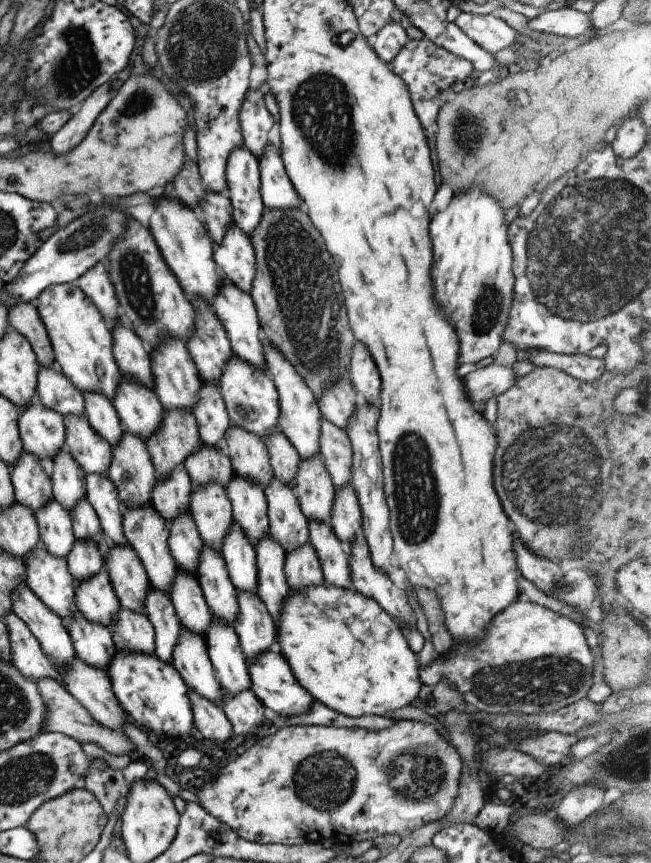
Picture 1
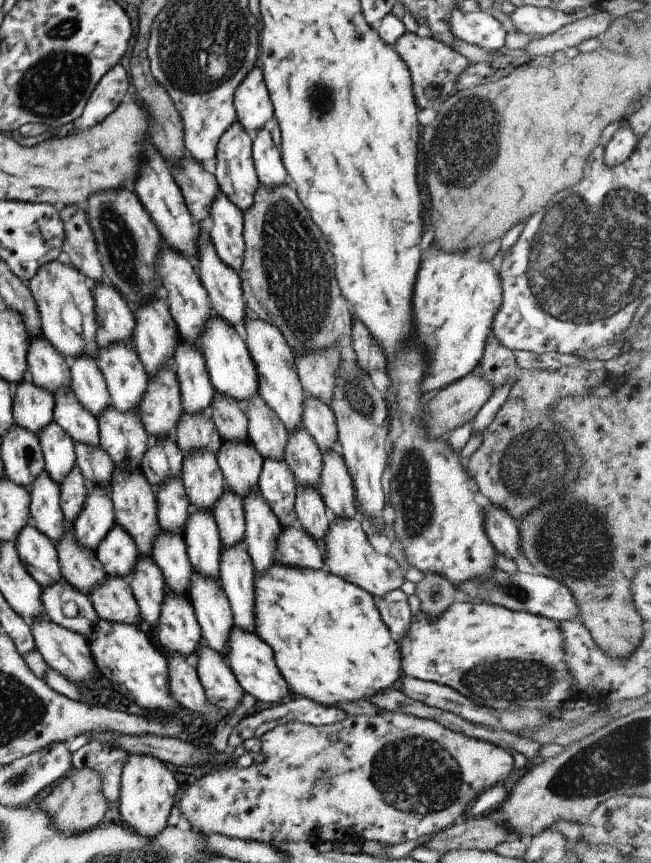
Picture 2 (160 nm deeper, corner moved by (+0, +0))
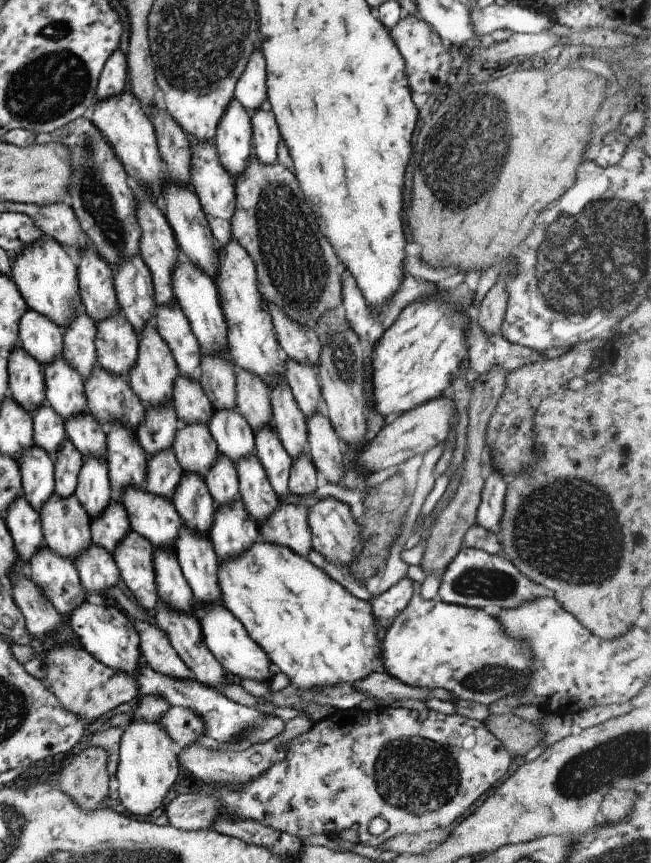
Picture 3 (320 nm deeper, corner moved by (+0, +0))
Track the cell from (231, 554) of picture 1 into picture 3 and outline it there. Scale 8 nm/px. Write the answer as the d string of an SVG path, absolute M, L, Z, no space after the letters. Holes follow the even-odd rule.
M218 452L213 464L204 474L204 483L216 505L239 499L234 462Z

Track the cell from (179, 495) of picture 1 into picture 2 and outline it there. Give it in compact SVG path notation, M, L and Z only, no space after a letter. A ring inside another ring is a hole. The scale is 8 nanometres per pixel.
M173 436L159 437L152 445L147 445L141 457L139 470L153 490L167 477L179 477L183 452L179 450Z

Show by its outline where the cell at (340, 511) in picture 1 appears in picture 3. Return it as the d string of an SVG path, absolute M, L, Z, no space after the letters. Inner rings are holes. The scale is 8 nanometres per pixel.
M324 410L312 412L306 419L307 454L316 470L323 473L327 483L337 484L343 475L343 456L338 436Z

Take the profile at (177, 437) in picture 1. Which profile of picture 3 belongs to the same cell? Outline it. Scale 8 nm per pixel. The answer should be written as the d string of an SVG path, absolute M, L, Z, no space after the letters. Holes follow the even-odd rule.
M153 318L151 322L147 321L140 330L138 334L138 347L137 347L137 356L133 361L132 369L128 370L127 382L131 387L131 390L135 393L135 396L142 402L142 406L147 405L157 406L166 403L171 400L170 396L172 395L172 384L173 379L179 375L178 368L176 367L176 362L174 361L173 355L169 350L165 341L159 336L159 333L156 331L156 328L153 325Z

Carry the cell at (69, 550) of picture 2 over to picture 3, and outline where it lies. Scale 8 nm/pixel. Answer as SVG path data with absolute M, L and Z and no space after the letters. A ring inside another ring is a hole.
M51 493L41 504L38 515L42 541L53 552L74 562L74 558L91 543L90 518L75 495L60 497Z

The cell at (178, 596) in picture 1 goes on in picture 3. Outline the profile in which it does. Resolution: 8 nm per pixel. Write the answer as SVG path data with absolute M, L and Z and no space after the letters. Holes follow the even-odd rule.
M125 487L120 496L120 504L126 512L130 529L146 538L155 549L172 549L177 529L182 524L173 503L168 498L150 493L141 487Z

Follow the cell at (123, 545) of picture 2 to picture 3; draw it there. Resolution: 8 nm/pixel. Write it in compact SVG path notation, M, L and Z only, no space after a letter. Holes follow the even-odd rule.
M111 499L107 506L89 521L90 542L111 552L130 529L124 508Z

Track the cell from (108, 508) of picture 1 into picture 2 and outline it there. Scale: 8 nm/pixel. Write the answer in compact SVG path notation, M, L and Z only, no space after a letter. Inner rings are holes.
M74 442L74 457L74 464L81 471L87 485L103 485L107 488L113 476L114 464L101 447Z

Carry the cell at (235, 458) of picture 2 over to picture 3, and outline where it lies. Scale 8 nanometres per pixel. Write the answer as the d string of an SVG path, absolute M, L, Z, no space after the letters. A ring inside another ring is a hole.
M213 409L206 425L219 454L227 456L234 464L253 453L252 428L234 409Z

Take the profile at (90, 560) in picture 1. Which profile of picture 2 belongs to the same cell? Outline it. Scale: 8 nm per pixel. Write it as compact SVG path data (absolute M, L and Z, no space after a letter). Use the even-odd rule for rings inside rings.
M103 485L86 488L81 510L72 523L76 541L94 552L115 522L109 490Z

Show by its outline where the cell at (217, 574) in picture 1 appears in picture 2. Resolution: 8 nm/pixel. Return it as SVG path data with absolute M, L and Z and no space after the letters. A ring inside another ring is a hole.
M190 506L183 530L187 558L193 570L218 580L220 536L209 509Z

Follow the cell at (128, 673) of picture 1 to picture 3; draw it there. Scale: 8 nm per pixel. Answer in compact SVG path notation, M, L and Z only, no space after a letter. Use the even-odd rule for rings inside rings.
M85 598L68 613L69 626L79 639L79 644L93 655L102 665L131 675L136 682L138 673L137 633L134 631L131 619L114 603L104 603L101 600Z

